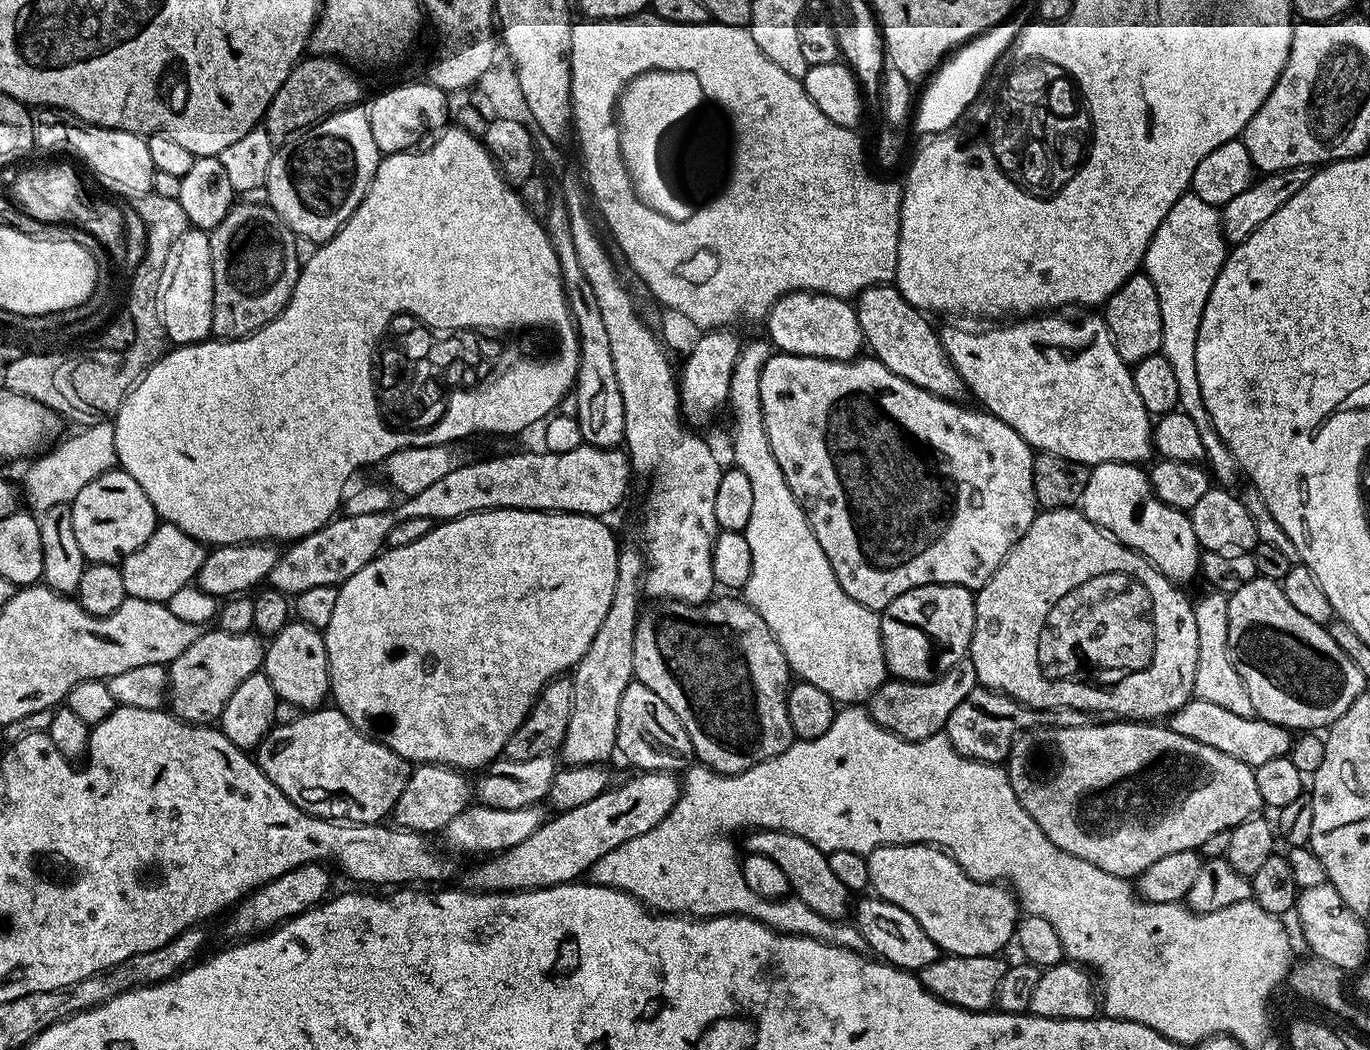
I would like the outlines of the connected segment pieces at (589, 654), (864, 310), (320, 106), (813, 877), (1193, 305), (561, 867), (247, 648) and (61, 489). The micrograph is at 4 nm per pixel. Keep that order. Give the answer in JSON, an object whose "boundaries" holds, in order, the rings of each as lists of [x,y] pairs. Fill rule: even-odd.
{"boundaries":[[[[639,547],[620,548],[618,558],[618,578],[614,586],[614,598],[610,602],[610,610],[606,610],[606,618],[602,618],[602,626],[598,626],[598,634],[594,634],[594,642],[590,642],[590,650],[582,654],[576,663],[570,679],[574,686],[574,714],[570,714],[570,726],[566,726],[566,738],[558,749],[558,756],[565,765],[604,764],[616,752],[616,735],[618,734],[618,702],[622,702],[622,693],[626,686],[633,683],[632,663],[634,662],[634,634],[636,622],[640,618],[642,603],[640,596],[644,592],[644,570],[646,561]]],[[[891,283],[870,286],[855,297],[854,307],[867,351],[872,351],[869,353],[880,360],[882,366],[898,374],[898,378],[906,378],[906,382],[943,400],[960,402],[965,399],[964,379],[958,374],[954,362],[950,362],[939,331],[935,327],[932,329],[928,321],[931,319],[919,308],[910,306],[896,287]]],[[[312,54],[301,59],[286,82],[278,86],[278,94],[274,94],[270,106],[264,112],[262,127],[269,132],[273,141],[283,142],[342,108],[359,105],[360,80],[351,71],[355,72],[339,58]]],[[[758,828],[743,833],[743,851],[747,855],[762,854],[762,858],[774,858],[782,871],[786,873],[788,887],[794,893],[795,899],[806,902],[810,910],[816,914],[822,914],[822,918],[842,920],[850,912],[850,893],[842,881],[830,870],[828,853],[818,850],[814,842],[806,842],[798,834],[790,834],[786,830],[774,830],[773,828]],[[848,912],[848,913],[847,913]]],[[[1191,190],[1184,193],[1170,206],[1170,214],[1162,218],[1162,226],[1154,234],[1150,246],[1144,255],[1142,265],[1143,275],[1154,282],[1154,290],[1158,290],[1158,298],[1162,306],[1162,346],[1160,352],[1166,362],[1172,367],[1171,383],[1176,385],[1176,404],[1179,411],[1190,414],[1194,426],[1198,426],[1198,434],[1202,437],[1204,460],[1209,464],[1236,464],[1230,446],[1218,434],[1210,414],[1206,410],[1206,402],[1202,402],[1202,390],[1198,386],[1198,366],[1196,365],[1196,351],[1198,350],[1198,326],[1202,322],[1202,310],[1206,310],[1206,298],[1210,298],[1210,290],[1214,290],[1214,282],[1224,265],[1226,255],[1226,241],[1224,231],[1220,225],[1220,208],[1210,202],[1202,202]]],[[[640,772],[632,774],[625,784],[617,786],[609,786],[602,794],[598,794],[598,798],[593,798],[591,802],[586,802],[586,806],[574,806],[574,810],[566,810],[565,812],[555,813],[551,818],[545,819],[542,826],[530,834],[530,838],[525,838],[523,842],[518,842],[518,846],[510,846],[510,850],[498,852],[489,855],[481,864],[476,864],[464,876],[463,887],[474,892],[528,892],[531,888],[549,888],[550,886],[558,886],[559,884],[571,884],[579,881],[580,876],[587,873],[594,866],[594,862],[598,862],[598,858],[602,858],[606,854],[610,854],[610,850],[614,850],[618,846],[622,846],[622,842],[630,842],[630,838],[638,838],[642,834],[646,834],[646,830],[654,830],[654,826],[658,826],[658,822],[662,822],[662,818],[666,818],[666,814],[670,814],[670,810],[674,810],[674,806],[678,802],[682,791],[682,784],[679,779],[671,772]]],[[[219,630],[201,631],[198,642],[182,650],[178,658],[167,665],[167,707],[172,715],[188,724],[212,726],[217,723],[230,702],[230,694],[250,678],[250,674],[261,671],[266,644],[255,631],[230,634]]],[[[108,420],[97,421],[94,426],[70,437],[39,455],[24,476],[24,486],[29,496],[29,507],[37,513],[44,513],[51,506],[71,505],[80,490],[103,473],[113,471],[119,460],[114,445],[113,423]]]]}

